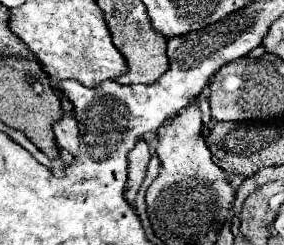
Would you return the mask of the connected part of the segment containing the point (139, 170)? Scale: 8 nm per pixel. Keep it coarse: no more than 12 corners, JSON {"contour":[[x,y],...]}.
{"contour":[[139,139],[129,153],[129,179],[125,199],[135,195],[145,179],[149,157],[147,143]]}

